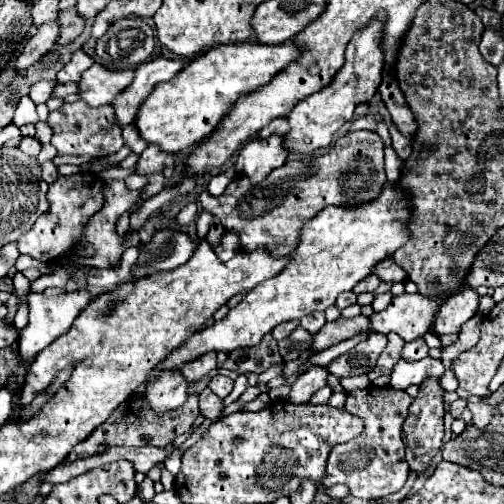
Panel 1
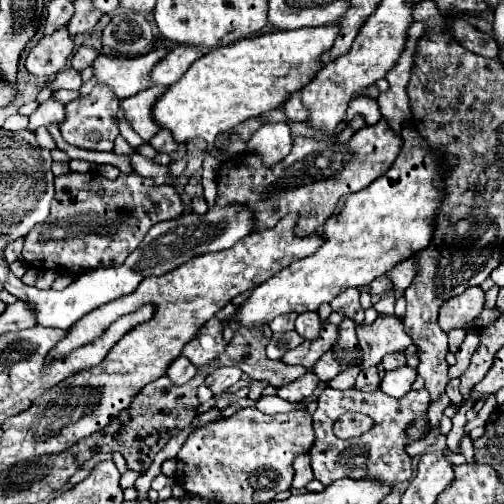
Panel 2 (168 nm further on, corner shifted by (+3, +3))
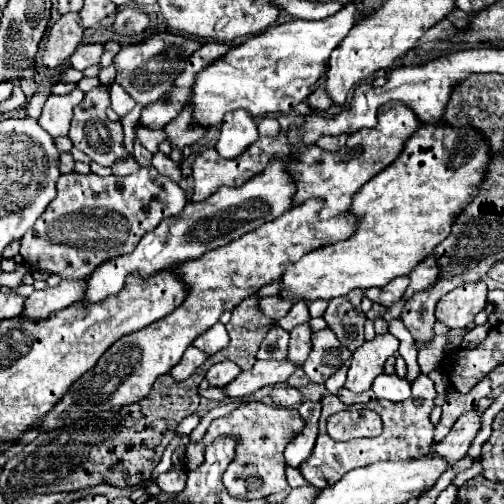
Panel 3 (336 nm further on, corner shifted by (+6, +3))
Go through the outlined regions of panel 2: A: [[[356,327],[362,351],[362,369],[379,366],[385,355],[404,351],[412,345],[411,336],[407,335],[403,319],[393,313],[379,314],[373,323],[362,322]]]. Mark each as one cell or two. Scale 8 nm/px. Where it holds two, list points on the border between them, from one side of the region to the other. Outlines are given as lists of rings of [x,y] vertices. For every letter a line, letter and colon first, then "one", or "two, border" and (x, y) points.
A: one

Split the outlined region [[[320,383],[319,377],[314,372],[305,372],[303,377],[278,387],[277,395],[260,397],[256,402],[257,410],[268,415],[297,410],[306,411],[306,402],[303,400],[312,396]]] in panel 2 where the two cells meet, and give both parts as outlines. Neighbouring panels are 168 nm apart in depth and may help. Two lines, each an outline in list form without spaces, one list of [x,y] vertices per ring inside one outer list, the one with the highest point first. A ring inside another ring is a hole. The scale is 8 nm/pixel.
[[[312,371],[305,372],[303,377],[293,380],[285,386],[278,387],[277,395],[285,401],[298,403],[313,395],[315,388],[321,383]]]
[[[279,395],[260,397],[256,402],[257,410],[264,414],[274,415],[277,413],[288,413],[297,410],[306,411],[306,402],[299,401],[298,403],[291,403],[283,400]]]

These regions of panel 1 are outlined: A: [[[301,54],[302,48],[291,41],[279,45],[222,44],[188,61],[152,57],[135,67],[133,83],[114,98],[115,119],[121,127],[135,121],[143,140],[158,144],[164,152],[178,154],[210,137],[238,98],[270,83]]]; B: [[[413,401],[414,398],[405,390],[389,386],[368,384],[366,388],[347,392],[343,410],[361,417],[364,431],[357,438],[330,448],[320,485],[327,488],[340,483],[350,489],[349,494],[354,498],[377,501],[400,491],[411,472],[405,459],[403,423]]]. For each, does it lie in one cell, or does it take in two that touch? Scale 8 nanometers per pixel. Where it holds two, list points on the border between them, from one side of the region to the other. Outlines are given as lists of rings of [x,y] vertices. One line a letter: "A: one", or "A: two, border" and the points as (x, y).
A: two, border (187, 61), (179, 71), (168, 80), (161, 82), (143, 101), (136, 111), (135, 120)
B: one

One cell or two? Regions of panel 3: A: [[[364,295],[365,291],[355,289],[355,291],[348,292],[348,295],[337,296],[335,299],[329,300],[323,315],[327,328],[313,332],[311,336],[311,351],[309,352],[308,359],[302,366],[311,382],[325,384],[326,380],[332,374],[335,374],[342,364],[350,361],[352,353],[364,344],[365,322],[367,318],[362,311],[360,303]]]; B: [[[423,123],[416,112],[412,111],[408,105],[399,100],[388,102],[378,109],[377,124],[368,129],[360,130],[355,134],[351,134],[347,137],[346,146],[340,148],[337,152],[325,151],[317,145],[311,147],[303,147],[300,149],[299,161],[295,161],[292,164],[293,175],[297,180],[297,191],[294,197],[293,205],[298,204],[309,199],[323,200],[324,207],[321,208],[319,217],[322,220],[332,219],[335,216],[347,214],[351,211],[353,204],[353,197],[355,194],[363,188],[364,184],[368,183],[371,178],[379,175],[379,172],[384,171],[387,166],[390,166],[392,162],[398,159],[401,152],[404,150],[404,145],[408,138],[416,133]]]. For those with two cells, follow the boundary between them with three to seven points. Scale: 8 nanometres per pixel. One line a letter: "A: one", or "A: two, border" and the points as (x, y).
A: two, border (327, 326), (338, 340), (351, 353)
B: one

